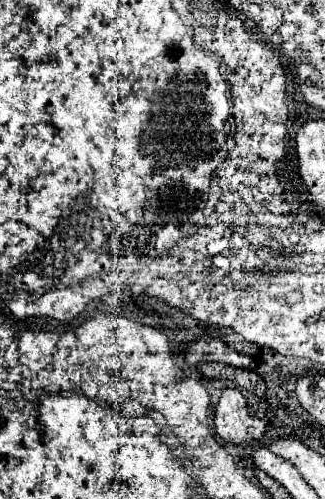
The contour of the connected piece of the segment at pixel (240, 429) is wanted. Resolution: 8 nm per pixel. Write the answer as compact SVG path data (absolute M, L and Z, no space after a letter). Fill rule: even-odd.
M223 389L215 407L215 431L227 443L249 443L265 439L265 423L249 409L239 389Z

